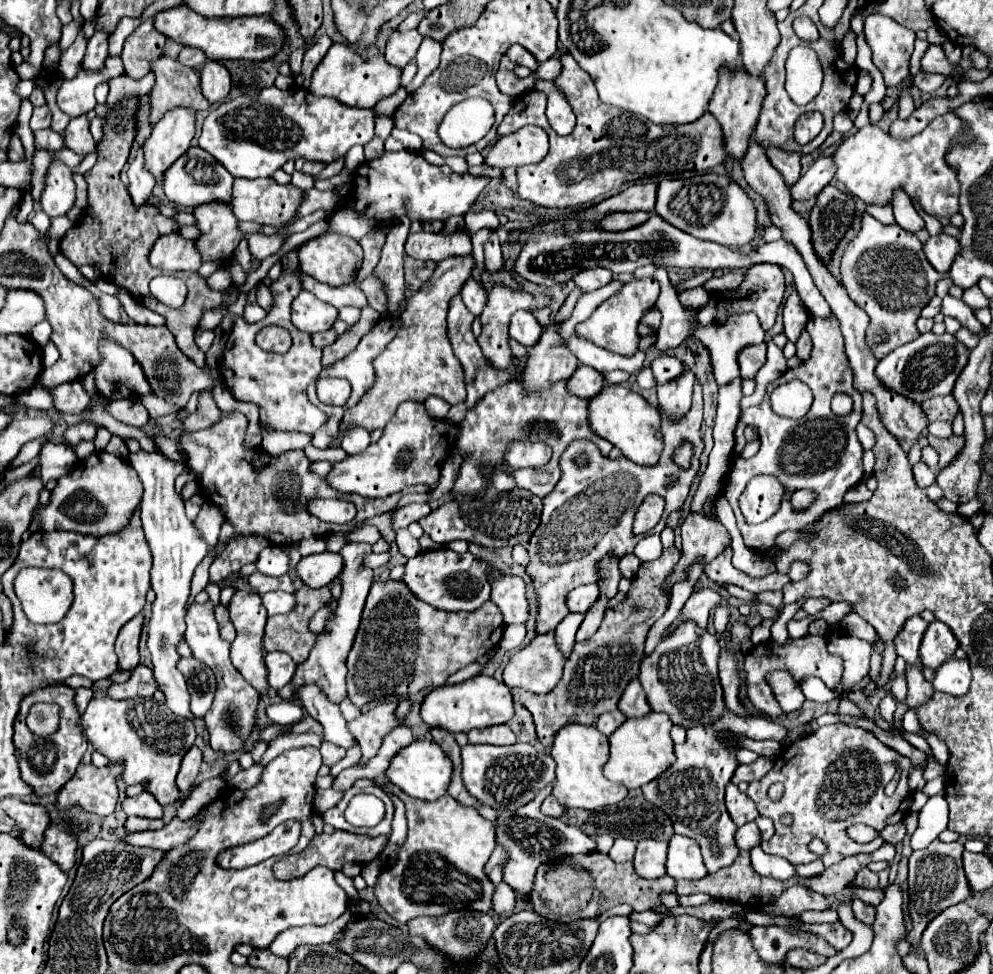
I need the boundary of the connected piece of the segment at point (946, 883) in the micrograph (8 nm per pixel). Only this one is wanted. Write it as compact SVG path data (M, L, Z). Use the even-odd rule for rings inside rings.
M934 840L928 848L912 852L910 864L908 864L908 896L910 896L908 912L912 918L912 928L906 934L906 940L910 944L918 944L926 924L934 916L938 916L948 906L964 902L970 894L972 894L972 888L962 870L962 844L960 842L944 844L940 840Z

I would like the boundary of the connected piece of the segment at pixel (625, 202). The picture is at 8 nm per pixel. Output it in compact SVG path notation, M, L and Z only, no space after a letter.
M638 182L626 188L624 192L596 204L586 214L580 214L578 218L580 222L586 222L592 228L596 228L596 220L608 212L634 212L634 210L652 212L656 206L656 192L658 192L656 182Z

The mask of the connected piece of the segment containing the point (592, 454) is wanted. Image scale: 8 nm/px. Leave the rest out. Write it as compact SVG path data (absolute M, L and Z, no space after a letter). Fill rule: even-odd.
M696 380L694 384L694 396L692 406L688 414L680 420L664 418L662 414L662 438L664 438L664 452L654 466L640 466L632 460L626 460L620 456L618 460L602 460L600 450L592 442L576 440L568 446L568 450L562 456L560 468L562 478L556 484L554 492L550 492L544 498L544 512L540 520L540 528L532 534L532 540L528 542L528 554L530 554L530 566L526 572L532 576L536 594L540 600L540 614L536 622L536 630L540 634L550 632L558 626L558 622L568 614L568 608L564 604L566 594L582 584L590 584L598 580L596 574L596 562L606 552L616 552L618 556L624 556L634 550L634 546L646 536L646 534L660 534L666 526L666 518L672 510L680 510L692 480L696 478L700 470L700 454L704 450L704 440L700 434L702 426L702 386ZM680 440L690 440L696 446L694 462L688 470L680 470L672 460L670 454L680 444ZM578 454L586 454L586 464L578 466L574 458ZM674 478L674 484L668 488L668 480ZM646 494L660 494L666 498L666 510L656 528L652 528L646 534L632 534L632 518L640 502L646 498Z

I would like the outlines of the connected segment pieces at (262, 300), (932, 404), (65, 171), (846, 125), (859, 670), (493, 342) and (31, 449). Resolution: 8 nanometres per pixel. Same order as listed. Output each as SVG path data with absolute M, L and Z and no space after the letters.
M260 284L258 294L256 294L256 304L258 304L260 308L264 308L266 312L272 308L272 292L268 290L266 284Z
M948 394L948 396L934 396L932 400L926 400L922 404L922 410L924 410L928 422L934 422L934 420L950 420L952 422L960 408L958 408L958 402L954 400L954 396Z
M60 162L50 164L46 188L40 196L40 206L50 218L66 216L74 208L74 180L72 170Z
M838 112L836 116L834 116L834 130L838 130L838 132L842 132L842 134L846 134L846 132L850 132L852 130L852 122L850 122L850 118L848 118L848 114L846 112Z
M840 634L836 640L830 640L828 652L842 656L844 662L844 674L840 688L836 688L836 694L846 696L854 684L858 684L870 670L870 656L872 656L872 644L860 638L854 638L850 634Z
M496 284L490 292L488 292L488 302L484 312L480 314L482 320L482 334L476 338L478 346L482 348L482 354L486 358L486 362L492 368L508 368L512 364L512 352L508 348L508 320L512 316L512 312L516 310L530 310L530 308L540 308L546 306L548 298L546 296L530 296L524 292L516 292L514 288L504 288L502 284Z
M30 440L28 444L24 444L24 446L20 448L18 456L8 464L8 470L14 470L14 468L18 468L18 466L30 462L32 458L36 458L38 452L40 452L40 446L42 446L42 440Z

